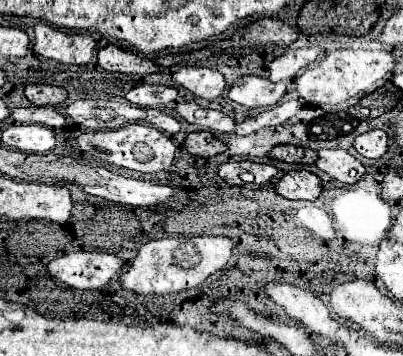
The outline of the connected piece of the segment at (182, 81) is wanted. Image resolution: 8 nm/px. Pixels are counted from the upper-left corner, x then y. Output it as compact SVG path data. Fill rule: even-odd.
M187 66L173 74L173 82L177 86L189 90L195 96L215 100L225 90L225 78L221 72L213 68L201 68L201 66Z

